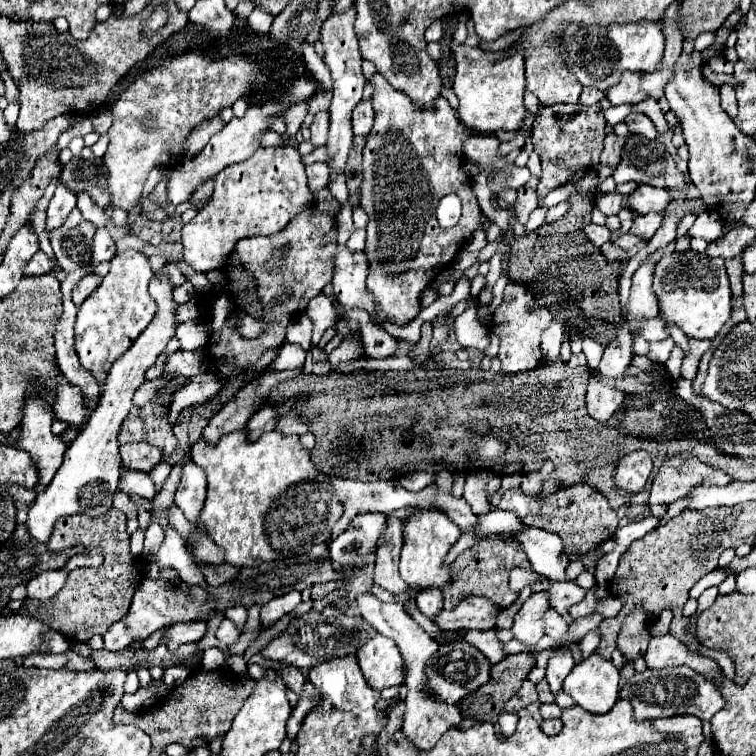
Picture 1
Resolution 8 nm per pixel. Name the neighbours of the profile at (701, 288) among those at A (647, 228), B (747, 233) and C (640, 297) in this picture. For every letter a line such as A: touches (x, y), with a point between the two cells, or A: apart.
A: apart
B: touches (714, 257)
C: touches (654, 289)

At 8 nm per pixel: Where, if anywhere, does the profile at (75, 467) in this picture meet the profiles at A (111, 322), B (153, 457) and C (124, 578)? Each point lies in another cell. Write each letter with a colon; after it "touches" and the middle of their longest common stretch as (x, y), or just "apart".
A: touches (144, 329)
B: touches (120, 455)
C: touches (76, 514)

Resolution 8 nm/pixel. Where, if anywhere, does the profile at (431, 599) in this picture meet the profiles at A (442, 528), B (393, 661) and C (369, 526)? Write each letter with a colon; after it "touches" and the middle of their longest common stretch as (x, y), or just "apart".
A: touches (431, 588)
B: apart
C: apart

